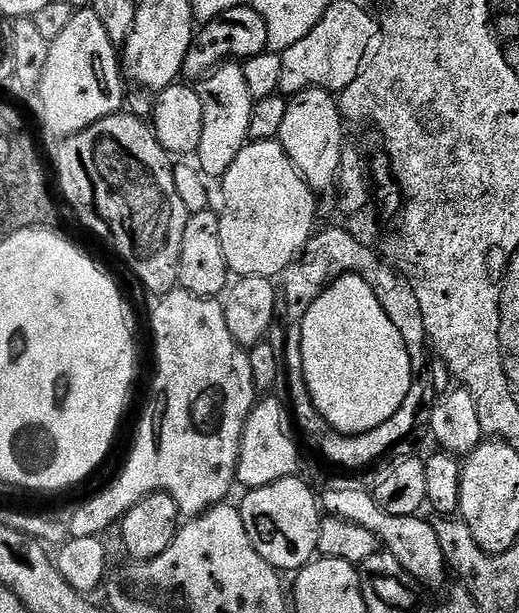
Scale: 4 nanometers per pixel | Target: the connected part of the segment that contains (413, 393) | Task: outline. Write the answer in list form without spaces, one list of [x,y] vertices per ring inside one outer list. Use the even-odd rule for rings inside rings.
[[[412,385],[408,391],[408,399],[404,399],[400,411],[396,411],[396,415],[392,415],[392,419],[388,419],[388,423],[380,423],[380,427],[376,427],[367,433],[347,435],[327,431],[326,420],[318,414],[316,407],[310,402],[309,396],[302,391],[299,391],[294,397],[292,417],[296,425],[296,420],[298,420],[299,427],[304,432],[310,433],[307,435],[306,441],[310,444],[310,449],[316,456],[323,457],[328,464],[335,465],[338,469],[366,469],[373,461],[380,460],[389,449],[396,448],[413,431],[414,424],[418,421],[418,412],[422,409],[422,400],[426,400],[427,397],[428,389],[418,389],[418,385]]]

